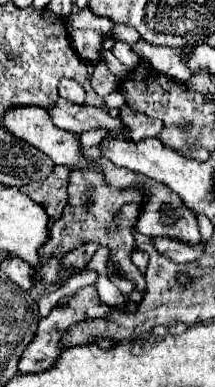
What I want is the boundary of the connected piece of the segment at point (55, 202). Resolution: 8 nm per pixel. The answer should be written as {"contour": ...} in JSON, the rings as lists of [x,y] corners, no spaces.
{"contour":[[[60,165],[60,167],[54,167],[54,171],[48,179],[36,181],[36,187],[26,185],[26,187],[20,187],[20,191],[26,193],[38,205],[42,205],[46,215],[50,217],[50,221],[56,221],[62,215],[62,209],[68,199],[68,195],[66,195],[68,175],[70,175],[70,169],[66,169],[66,165]]]}

